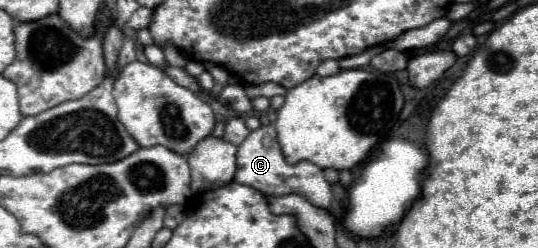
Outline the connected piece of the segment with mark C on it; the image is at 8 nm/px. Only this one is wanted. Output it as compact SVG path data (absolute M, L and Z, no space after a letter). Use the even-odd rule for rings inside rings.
M265 125L265 127L259 127L259 129L249 133L249 137L239 145L237 173L235 173L233 181L249 185L249 187L253 187L253 189L257 189L257 191L261 191L269 197L297 193L297 195L303 195L309 203L329 209L333 197L331 197L331 185L325 181L323 171L309 161L289 165L283 159L283 153L281 153L281 147L279 147L279 141L277 141L275 135L277 133L275 133L273 125Z

